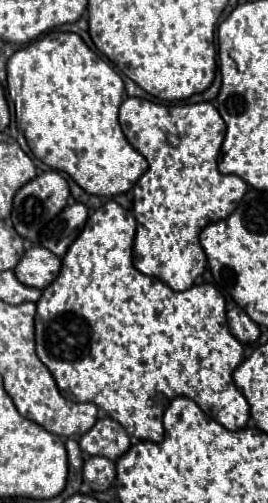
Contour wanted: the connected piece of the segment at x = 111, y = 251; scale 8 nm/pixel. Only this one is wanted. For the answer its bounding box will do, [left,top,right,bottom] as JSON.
[35,202,249,442]

